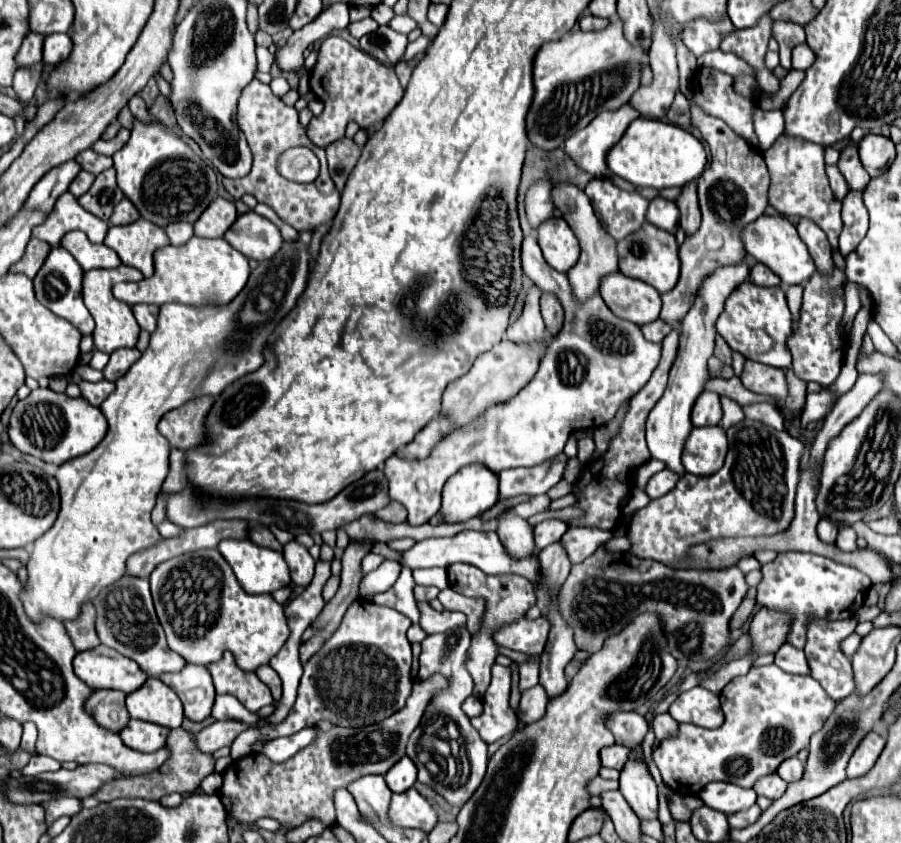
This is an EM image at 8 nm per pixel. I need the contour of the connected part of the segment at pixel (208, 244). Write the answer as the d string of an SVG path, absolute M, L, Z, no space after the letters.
M190 238L182 246L164 246L154 254L154 276L144 278L136 284L114 284L112 294L120 302L126 302L130 306L134 304L186 304L194 308L202 306L222 306L232 302L240 290L246 286L250 276L250 266L244 254L234 250L224 238L220 240L208 240L208 238Z

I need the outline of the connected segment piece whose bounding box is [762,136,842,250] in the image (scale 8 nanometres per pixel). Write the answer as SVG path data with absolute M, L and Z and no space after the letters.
M780 136L774 146L762 154L772 178L768 192L770 206L774 206L782 216L808 218L816 222L826 232L832 248L838 250L838 236L842 230L842 202L834 196L826 178L824 147L810 142L784 142L784 136Z

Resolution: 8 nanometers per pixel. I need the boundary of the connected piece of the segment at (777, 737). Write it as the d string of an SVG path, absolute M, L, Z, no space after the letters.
M776 664L750 668L750 672L748 672L746 676L734 678L734 680L722 690L722 710L724 710L726 720L724 720L724 724L722 724L720 728L716 728L716 730L706 730L706 728L700 728L700 726L694 726L694 724L680 724L680 726L678 726L678 732L676 732L674 736L668 736L668 738L664 738L664 740L660 742L660 746L652 752L652 758L654 758L654 762L656 762L656 766L658 766L660 774L662 774L664 784L666 784L668 788L672 788L674 792L678 792L678 794L698 794L706 784L716 782L716 780L720 780L720 782L732 782L732 784L738 784L738 786L742 786L742 788L752 788L758 778L776 772L776 768L778 768L786 758L792 758L792 756L796 756L802 748L806 748L808 742L810 742L810 736L812 736L816 730L820 730L820 726L824 724L824 720L828 718L828 714L832 714L834 706L836 706L836 702L822 690L822 686L820 686L812 676L788 674L788 672L784 672L782 668L778 668Z

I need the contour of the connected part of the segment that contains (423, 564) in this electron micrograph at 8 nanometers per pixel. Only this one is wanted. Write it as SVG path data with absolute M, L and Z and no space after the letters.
M460 532L452 538L430 538L430 540L420 540L416 542L410 550L402 552L400 556L400 564L410 568L410 570L416 570L416 568L432 568L432 566L444 566L448 568L450 564L456 564L456 562L464 562L464 564L472 564L476 568L480 568L482 572L486 574L508 574L508 572L514 572L514 574L520 574L524 578L528 578L530 582L540 582L540 566L538 566L538 558L524 558L526 562L516 562L512 558L508 558L504 546L500 544L496 532Z

